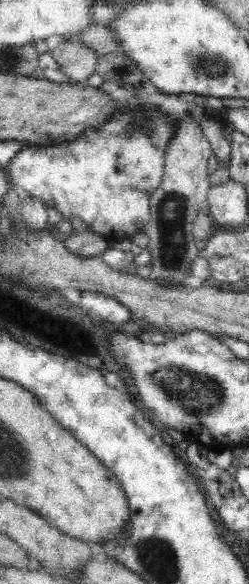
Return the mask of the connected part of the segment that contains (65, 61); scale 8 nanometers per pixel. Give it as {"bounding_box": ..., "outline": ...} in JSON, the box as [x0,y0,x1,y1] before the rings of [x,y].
{"bounding_box":[51,40,99,82],"outline":[[[64,40],[51,53],[57,65],[73,82],[85,82],[97,69],[99,56],[76,41]]]}

